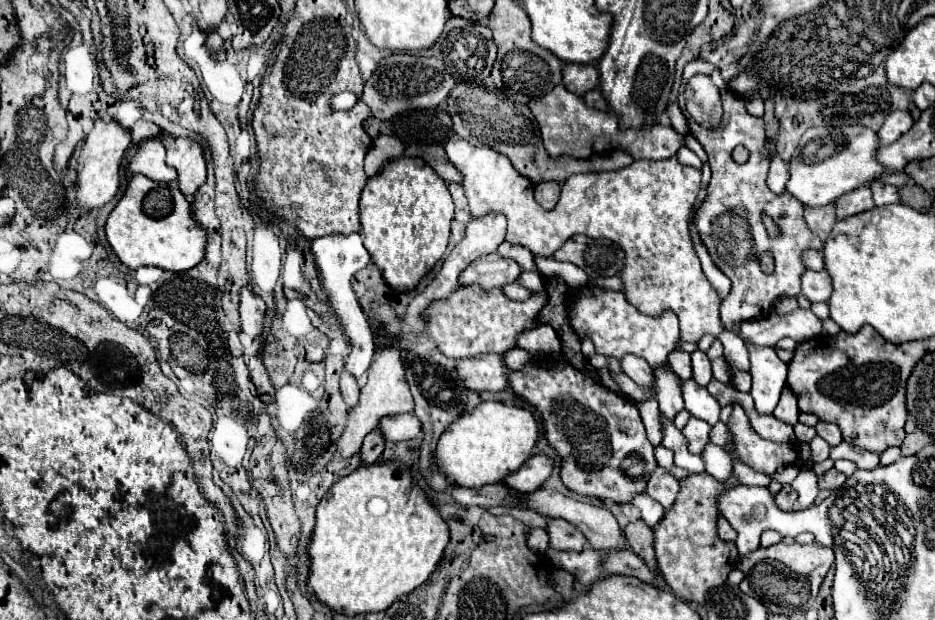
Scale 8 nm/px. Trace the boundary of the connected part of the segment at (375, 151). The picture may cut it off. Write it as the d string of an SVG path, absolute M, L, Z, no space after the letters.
M379 136L373 142L373 148L369 150L367 158L365 158L365 172L369 176L375 176L379 172L379 168L383 166L383 162L393 160L397 156L403 154L403 144L393 138L393 136Z

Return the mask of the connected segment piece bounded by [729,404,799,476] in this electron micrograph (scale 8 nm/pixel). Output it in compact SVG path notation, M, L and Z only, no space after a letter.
M735 404L735 410L729 420L729 430L733 434L733 444L737 450L737 456L747 462L751 468L773 474L779 466L797 464L799 452L793 444L775 444L771 440L761 438L747 420L747 414L739 404Z

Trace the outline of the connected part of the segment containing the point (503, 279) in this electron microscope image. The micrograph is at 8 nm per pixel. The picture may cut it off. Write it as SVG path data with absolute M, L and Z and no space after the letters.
M487 254L471 262L459 274L459 288L467 288L477 284L481 290L491 290L493 286L513 284L521 274L517 262L501 258L499 254Z

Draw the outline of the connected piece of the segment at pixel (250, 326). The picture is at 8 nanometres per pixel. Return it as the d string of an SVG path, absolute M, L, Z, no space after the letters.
M241 288L239 292L239 320L241 320L241 332L245 332L251 338L257 338L263 328L265 318L265 302L251 294L251 290Z

